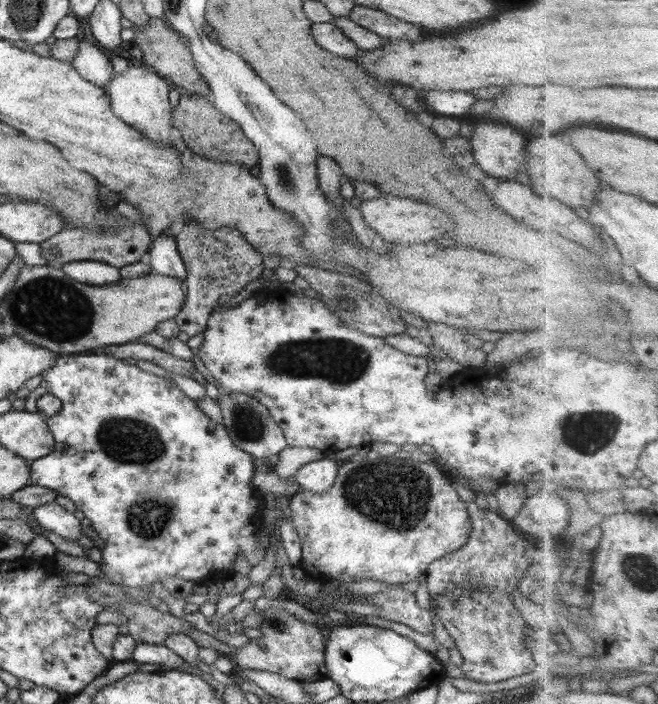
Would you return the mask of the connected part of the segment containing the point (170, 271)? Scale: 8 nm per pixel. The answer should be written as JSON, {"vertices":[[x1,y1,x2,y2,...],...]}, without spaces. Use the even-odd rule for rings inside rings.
{"vertices":[[160,234,152,237,150,252,145,261,151,266,151,272,154,274,174,276,182,282,186,279,185,262,178,252,174,236]]}

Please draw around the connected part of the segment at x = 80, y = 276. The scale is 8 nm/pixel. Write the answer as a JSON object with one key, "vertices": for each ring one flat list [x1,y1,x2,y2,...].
{"vertices":[[93,260,69,262,60,269,72,280,88,286,110,286,122,280,120,270,105,262]]}

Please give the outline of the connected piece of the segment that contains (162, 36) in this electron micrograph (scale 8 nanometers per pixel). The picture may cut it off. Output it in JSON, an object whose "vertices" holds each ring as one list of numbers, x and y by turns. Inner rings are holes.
{"vertices":[[127,18,121,22,123,28,131,28,135,31,134,46,140,48,143,52,142,61,145,66,154,73,158,73,172,87,177,88,181,93,195,94,204,97,209,87,206,81,202,79,202,74,193,65,192,53,187,47,187,38,178,34,163,18,151,18,144,28,135,28,133,23]]}

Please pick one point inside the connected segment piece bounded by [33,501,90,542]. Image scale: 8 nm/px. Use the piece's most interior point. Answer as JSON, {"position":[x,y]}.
{"position":[51,516]}

